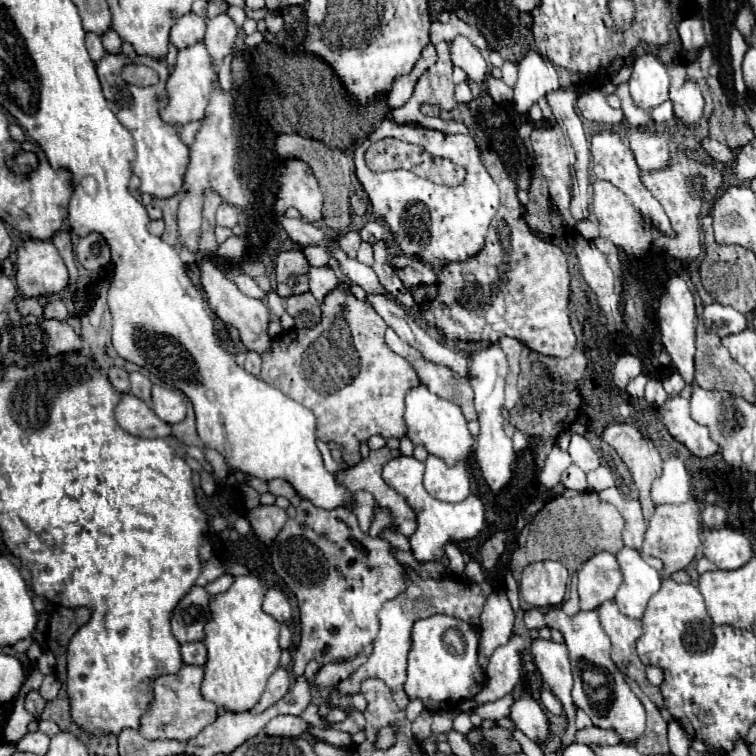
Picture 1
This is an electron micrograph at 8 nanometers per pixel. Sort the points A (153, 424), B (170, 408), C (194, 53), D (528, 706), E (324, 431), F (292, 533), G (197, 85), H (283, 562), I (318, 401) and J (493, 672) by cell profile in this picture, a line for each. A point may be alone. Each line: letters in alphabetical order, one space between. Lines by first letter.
A
B
C G
D
E I
F H
J

